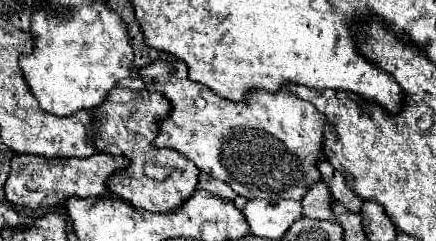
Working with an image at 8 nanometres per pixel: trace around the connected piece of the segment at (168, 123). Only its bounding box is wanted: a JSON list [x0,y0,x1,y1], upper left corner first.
[140,60,330,202]

